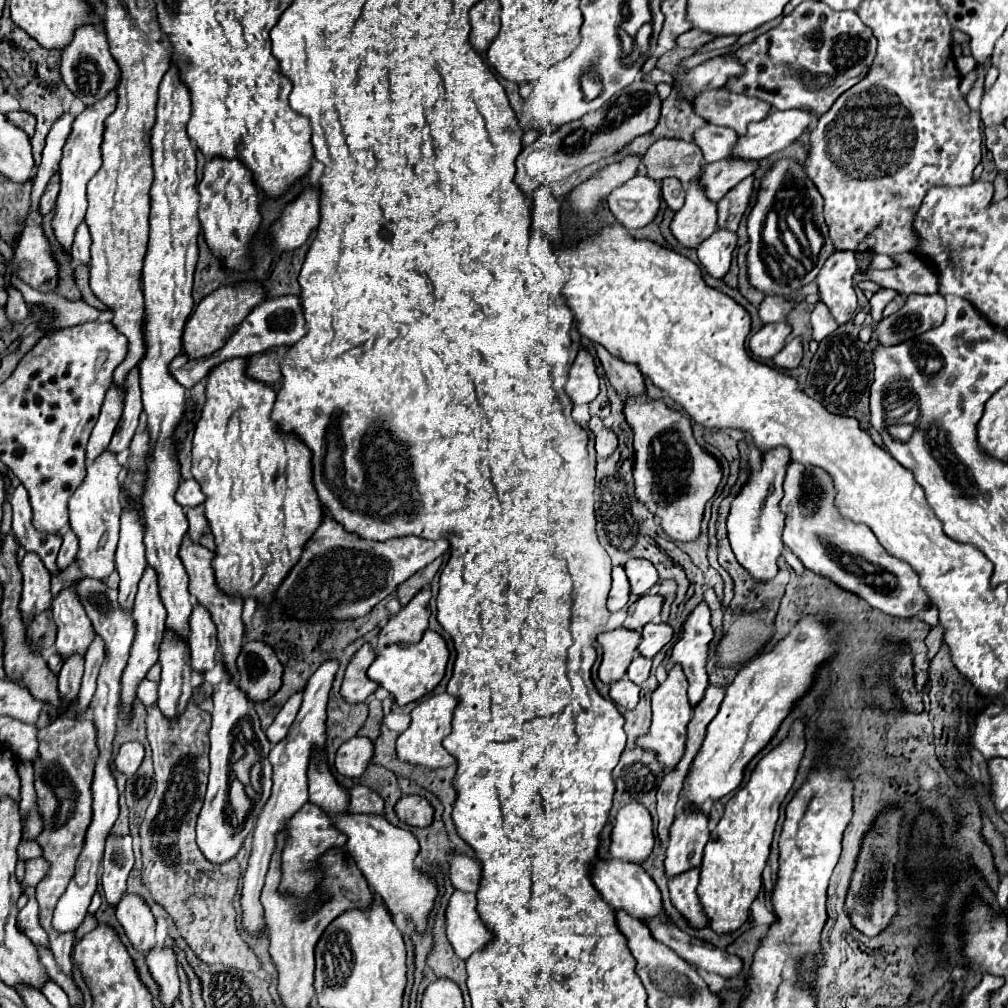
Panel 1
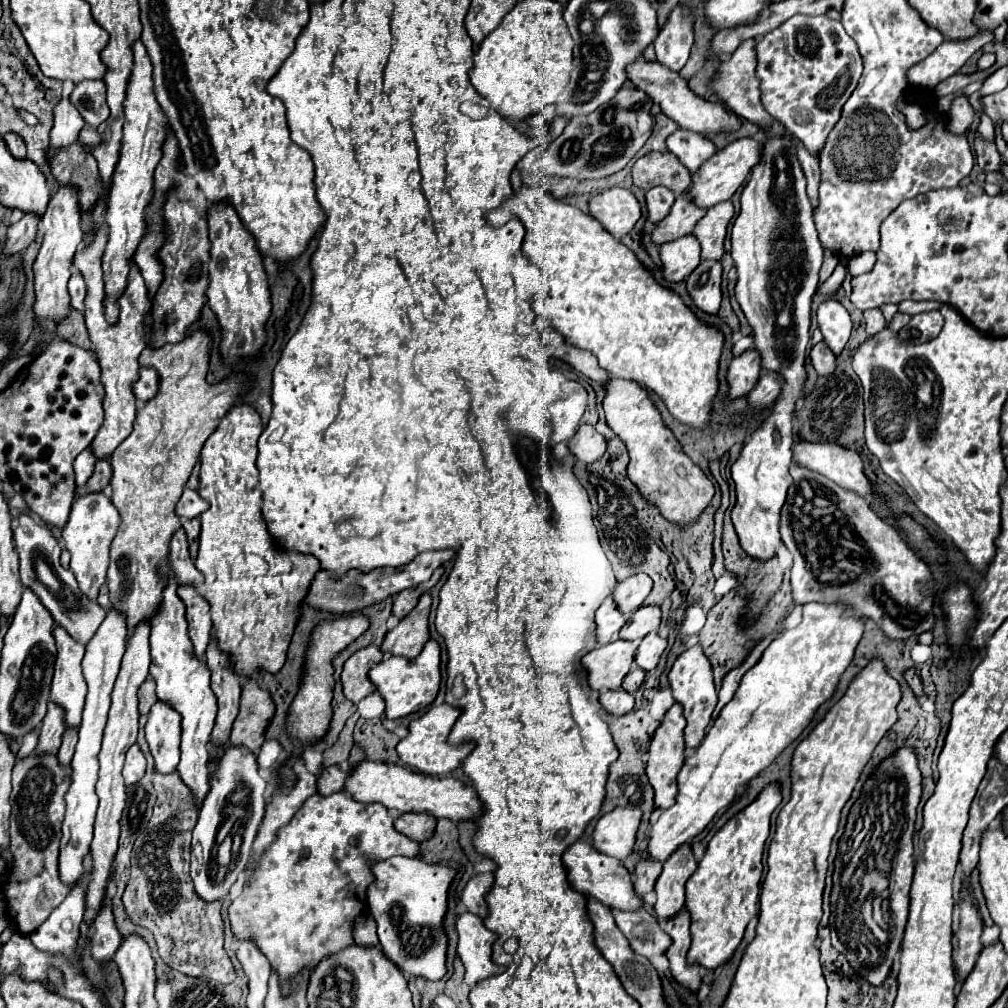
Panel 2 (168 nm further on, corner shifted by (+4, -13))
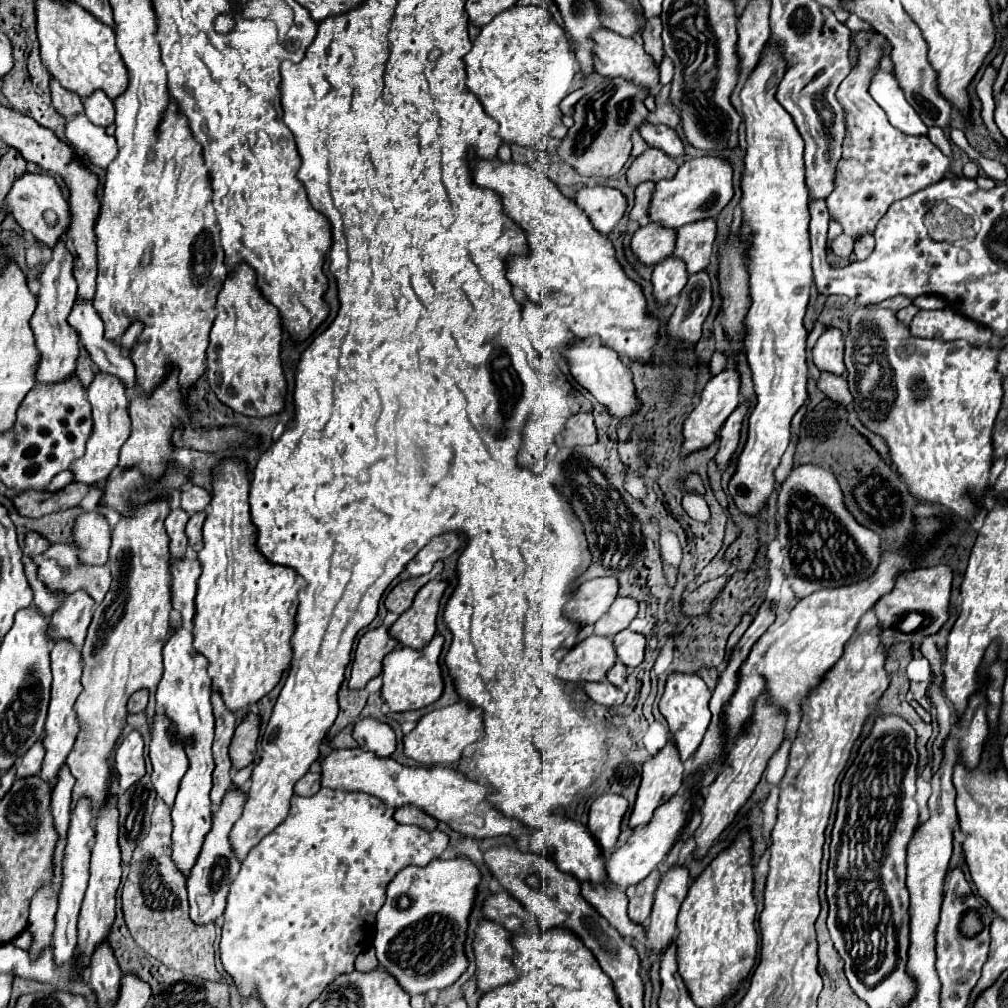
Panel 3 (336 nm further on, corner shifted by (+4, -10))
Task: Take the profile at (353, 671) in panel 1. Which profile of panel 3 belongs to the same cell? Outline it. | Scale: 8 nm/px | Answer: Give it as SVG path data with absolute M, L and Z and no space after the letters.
M381 625L373 631L367 631L359 639L359 645L355 651L349 689L363 689L373 677L381 675L381 661L395 647L397 647L397 641L389 637L387 627Z

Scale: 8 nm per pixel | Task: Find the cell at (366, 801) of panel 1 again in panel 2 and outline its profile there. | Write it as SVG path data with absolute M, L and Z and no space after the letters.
M345 792L329 796L313 794L295 812L289 824L277 830L275 842L255 860L253 874L243 886L243 894L229 906L229 920L235 940L251 940L277 972L283 996L291 994L291 980L307 968L313 972L317 962L353 944L355 918L367 912L367 888L375 882L371 866L391 856L419 856L419 842L409 840L393 828L393 818L381 804L355 802Z

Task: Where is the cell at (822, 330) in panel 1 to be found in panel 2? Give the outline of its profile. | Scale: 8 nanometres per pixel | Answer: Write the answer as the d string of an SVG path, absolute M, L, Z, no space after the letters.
M819 342L815 348L811 348L809 356L811 356L811 364L813 364L813 368L815 368L815 372L819 376L833 374L833 370L835 370L835 356L825 346L825 342Z

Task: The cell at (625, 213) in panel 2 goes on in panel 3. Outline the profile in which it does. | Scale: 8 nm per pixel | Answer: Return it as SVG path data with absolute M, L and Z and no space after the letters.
M607 185L583 187L575 195L575 203L585 211L593 227L605 235L611 233L627 211L627 197L619 189Z

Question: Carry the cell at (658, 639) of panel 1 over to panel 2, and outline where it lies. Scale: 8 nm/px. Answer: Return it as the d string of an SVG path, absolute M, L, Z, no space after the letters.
M649 632L645 638L641 638L637 646L635 664L643 670L653 670L665 648L667 648L667 640L661 638L657 632Z

